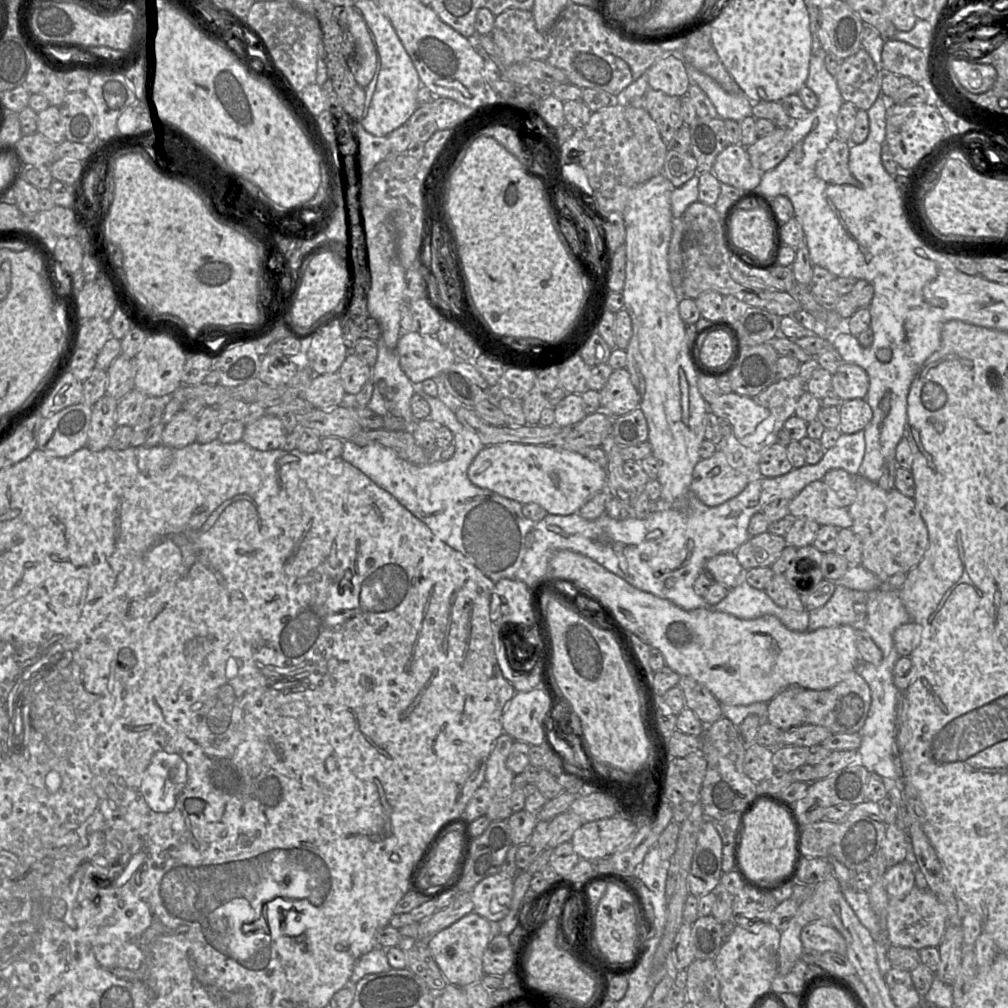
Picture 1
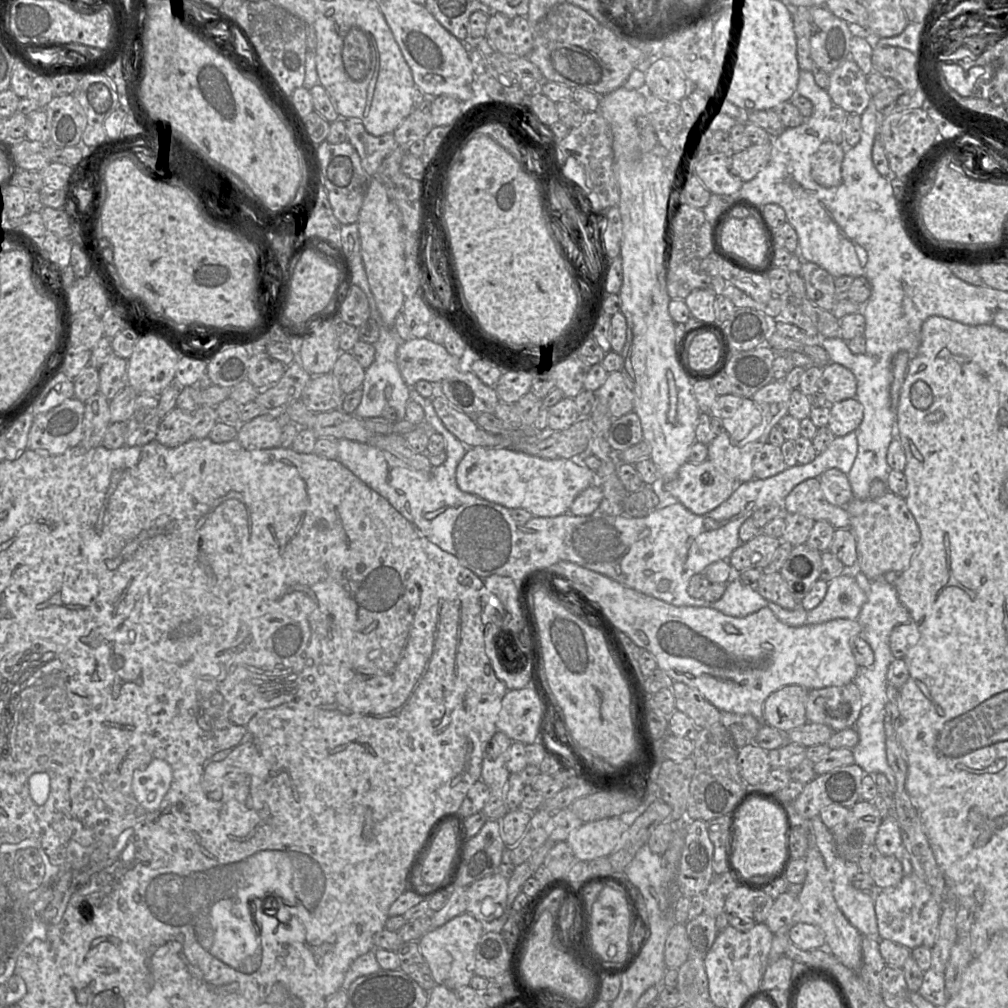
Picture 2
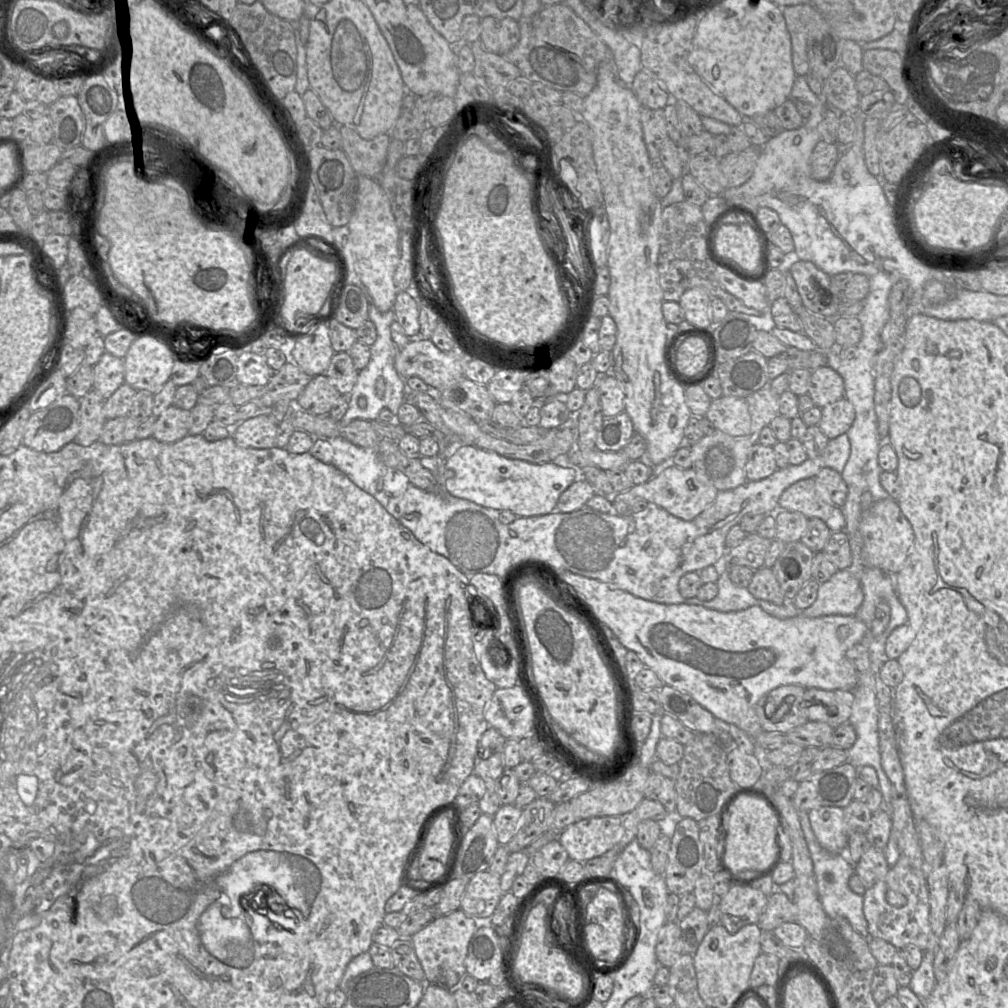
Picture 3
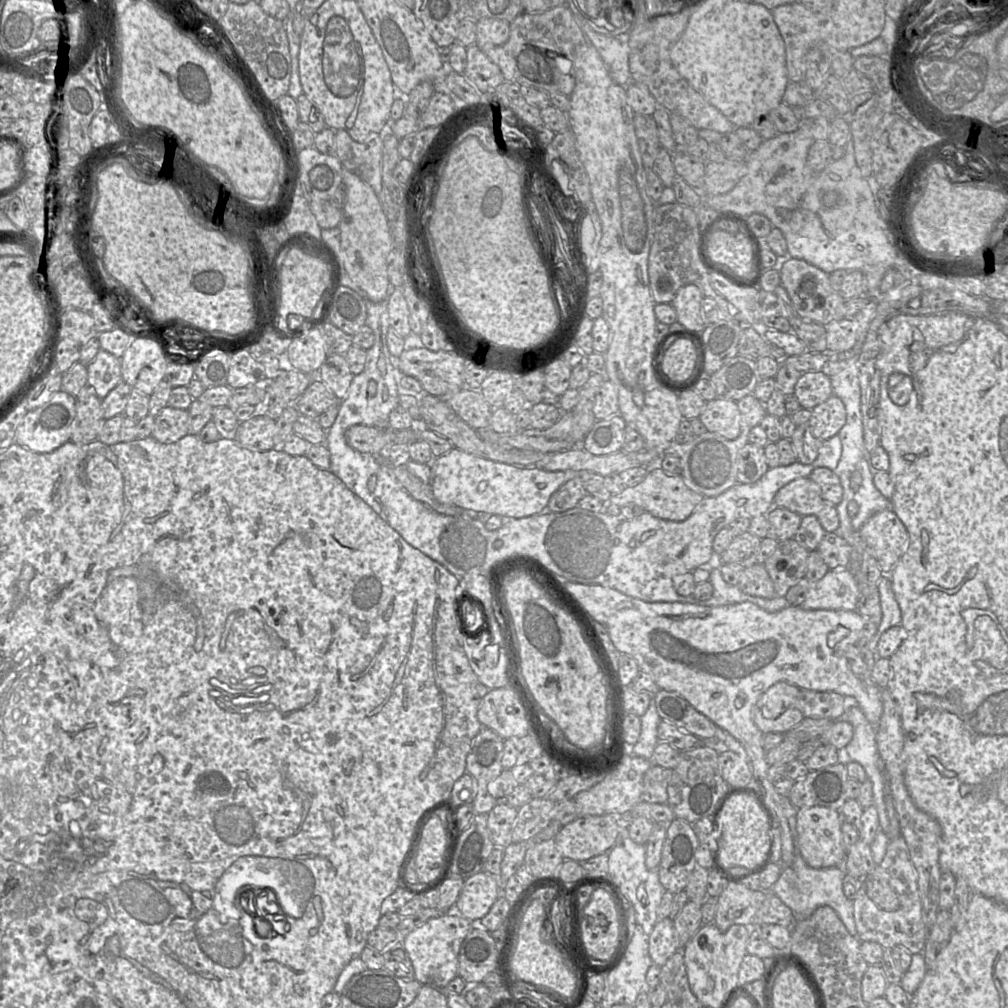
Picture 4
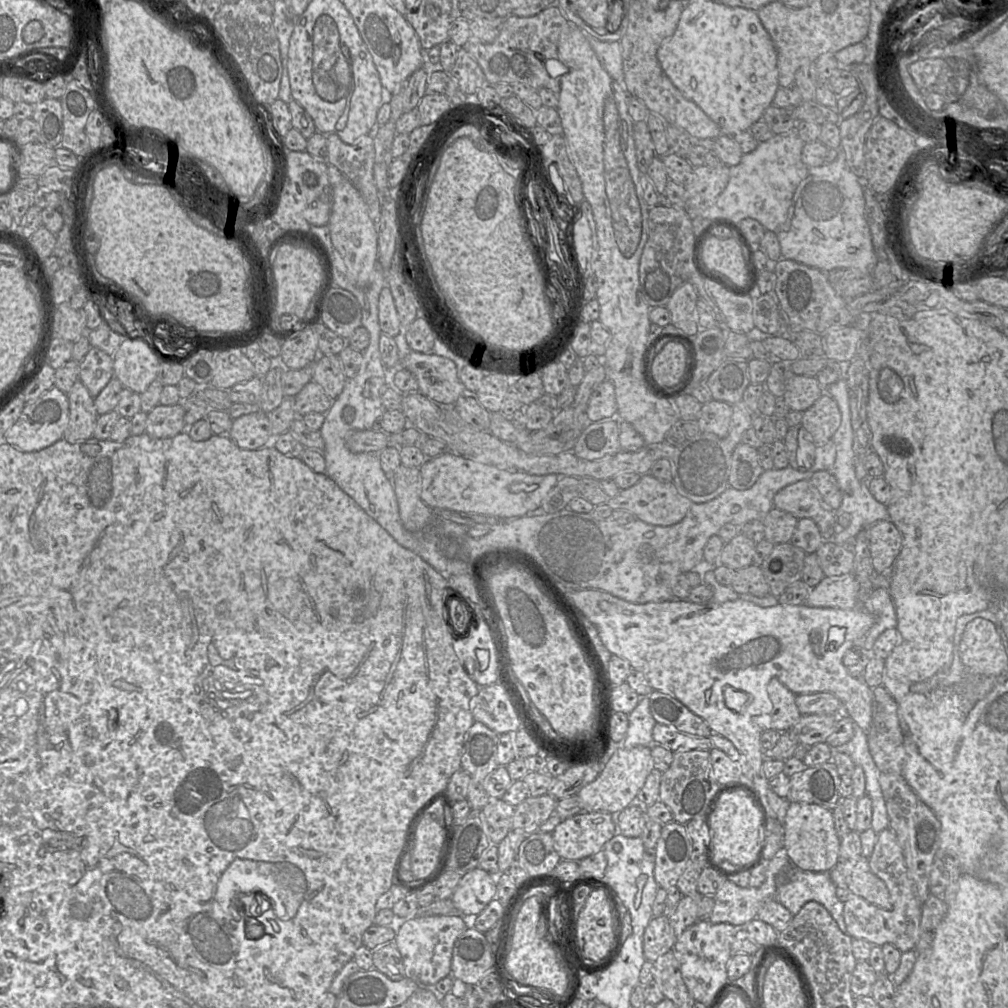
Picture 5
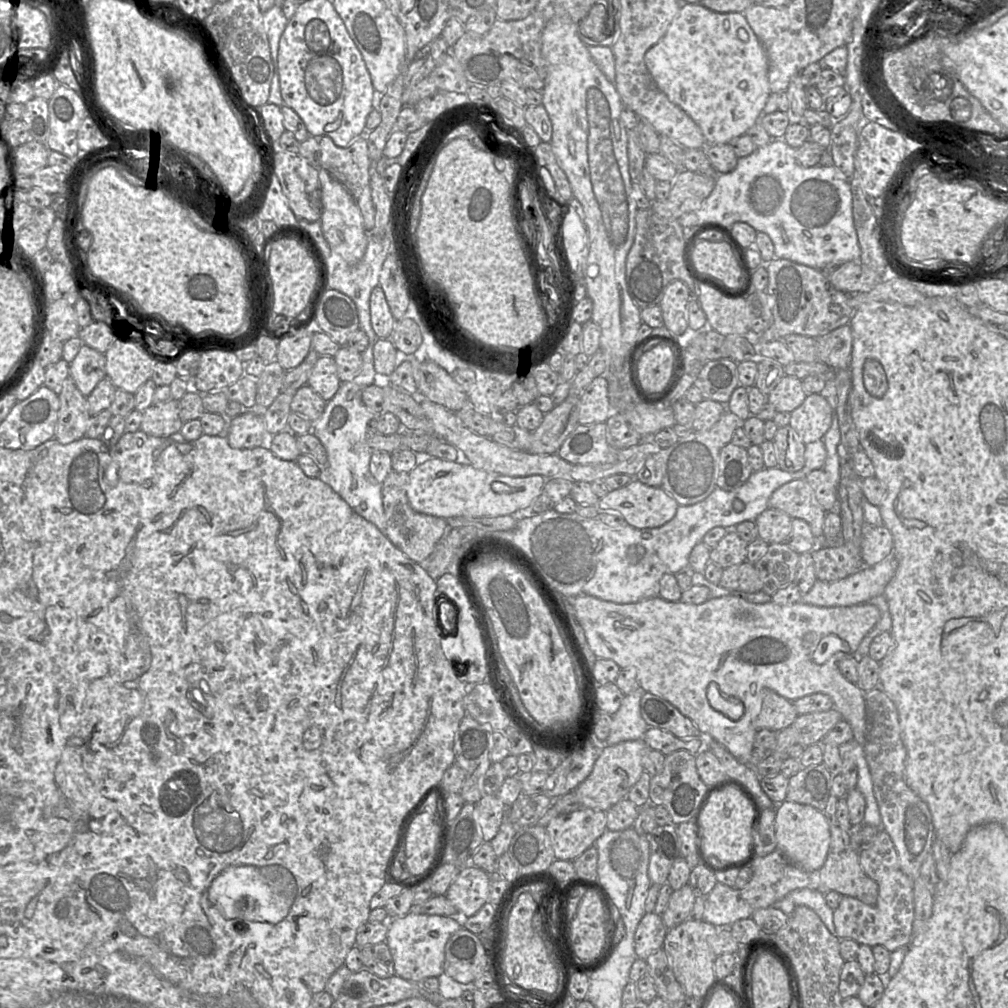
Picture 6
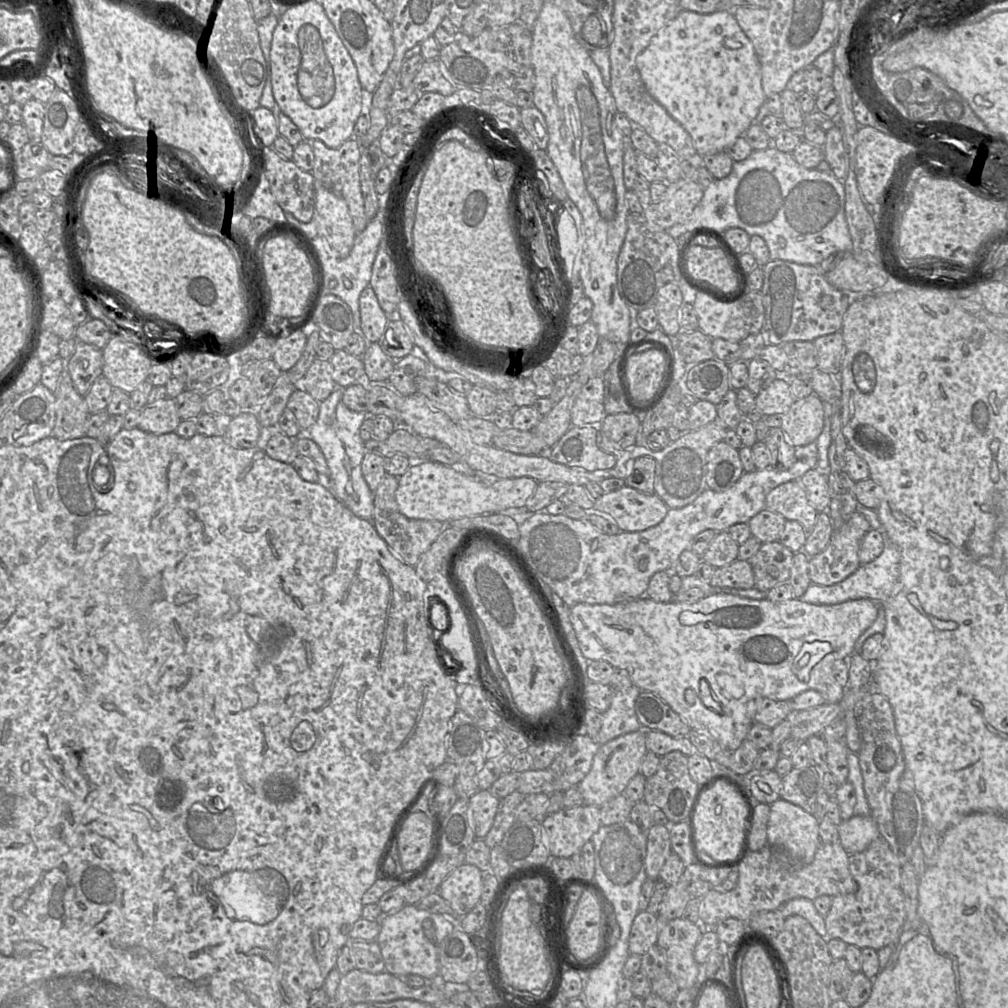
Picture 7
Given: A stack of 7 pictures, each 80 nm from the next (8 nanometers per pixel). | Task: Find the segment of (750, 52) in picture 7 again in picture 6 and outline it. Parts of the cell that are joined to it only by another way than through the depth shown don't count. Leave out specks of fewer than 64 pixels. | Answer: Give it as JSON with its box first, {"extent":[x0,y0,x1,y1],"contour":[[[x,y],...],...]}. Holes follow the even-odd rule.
{"extent":[644,3,771,150],"contour":[[[689,3],[683,5],[680,8],[678,14],[671,22],[665,35],[660,39],[658,43],[656,43],[646,52],[644,56],[644,61],[658,89],[662,91],[672,103],[685,111],[701,129],[705,139],[705,150],[706,146],[730,143],[734,139],[745,134],[746,131],[754,124],[758,123],[762,117],[763,109],[771,94],[768,81],[769,64],[767,54],[761,42],[749,26],[743,13],[714,12],[699,3]]]}

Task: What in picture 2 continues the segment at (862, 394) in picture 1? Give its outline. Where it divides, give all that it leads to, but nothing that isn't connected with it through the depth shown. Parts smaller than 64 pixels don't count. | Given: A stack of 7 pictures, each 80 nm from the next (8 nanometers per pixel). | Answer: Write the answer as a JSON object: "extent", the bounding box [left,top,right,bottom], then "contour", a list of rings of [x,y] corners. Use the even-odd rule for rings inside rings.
{"extent":[820,363,857,405],"contour":[[[829,363],[822,369],[820,391],[828,405],[833,405],[849,398],[855,398],[857,381],[854,374],[846,367]]]}

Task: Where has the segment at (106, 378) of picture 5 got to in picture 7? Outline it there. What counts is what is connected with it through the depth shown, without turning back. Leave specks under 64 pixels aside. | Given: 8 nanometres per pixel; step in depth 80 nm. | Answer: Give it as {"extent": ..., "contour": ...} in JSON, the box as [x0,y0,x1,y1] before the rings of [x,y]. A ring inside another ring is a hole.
{"extent":[66,341,102,396],"contour":[[[78,341],[73,356],[66,361],[71,380],[81,396],[85,396],[94,381],[102,375],[102,349]]]}

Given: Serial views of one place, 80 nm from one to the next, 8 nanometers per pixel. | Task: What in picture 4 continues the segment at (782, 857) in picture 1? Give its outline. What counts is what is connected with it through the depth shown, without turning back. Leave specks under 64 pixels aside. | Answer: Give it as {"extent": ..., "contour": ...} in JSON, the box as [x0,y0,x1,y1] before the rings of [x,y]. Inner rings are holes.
{"extent":[715,794,772,870],"contour":[[[736,794],[715,819],[718,827],[719,862],[730,870],[740,867],[761,868],[771,857],[772,821],[762,803],[751,796]]]}

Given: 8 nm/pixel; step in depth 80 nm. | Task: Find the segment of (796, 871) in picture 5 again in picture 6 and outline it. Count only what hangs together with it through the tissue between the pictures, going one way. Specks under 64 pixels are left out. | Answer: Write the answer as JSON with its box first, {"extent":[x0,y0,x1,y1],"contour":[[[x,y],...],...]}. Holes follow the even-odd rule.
{"extent":[773,888,835,934],"contour":[[[801,888],[788,893],[773,906],[788,915],[799,906],[807,906],[814,910],[826,927],[835,934],[833,922],[834,910],[826,903],[825,893],[809,888]]]}

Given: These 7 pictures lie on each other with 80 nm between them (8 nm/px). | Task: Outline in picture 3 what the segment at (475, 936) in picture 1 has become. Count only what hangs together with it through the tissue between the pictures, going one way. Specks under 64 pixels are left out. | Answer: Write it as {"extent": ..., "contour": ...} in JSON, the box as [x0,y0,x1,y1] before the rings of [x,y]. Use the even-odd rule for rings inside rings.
{"extent":[411,909,479,990],"contour":[[[461,909],[443,916],[436,916],[428,925],[411,937],[418,960],[426,976],[426,984],[436,984],[448,990],[457,988],[467,974],[465,959],[468,945],[479,922]]]}

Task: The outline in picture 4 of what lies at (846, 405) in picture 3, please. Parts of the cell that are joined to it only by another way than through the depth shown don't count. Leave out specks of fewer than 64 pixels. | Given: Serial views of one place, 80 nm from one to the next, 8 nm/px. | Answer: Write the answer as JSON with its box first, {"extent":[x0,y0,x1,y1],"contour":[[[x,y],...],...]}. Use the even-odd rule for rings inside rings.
{"extent":[808,395,847,442],"contour":[[[835,395],[813,408],[811,412],[808,425],[814,437],[822,442],[838,435],[847,418],[843,401]]]}

